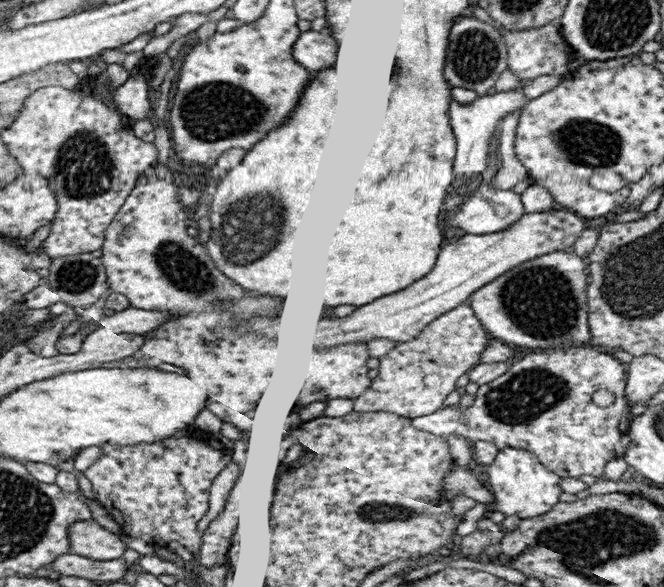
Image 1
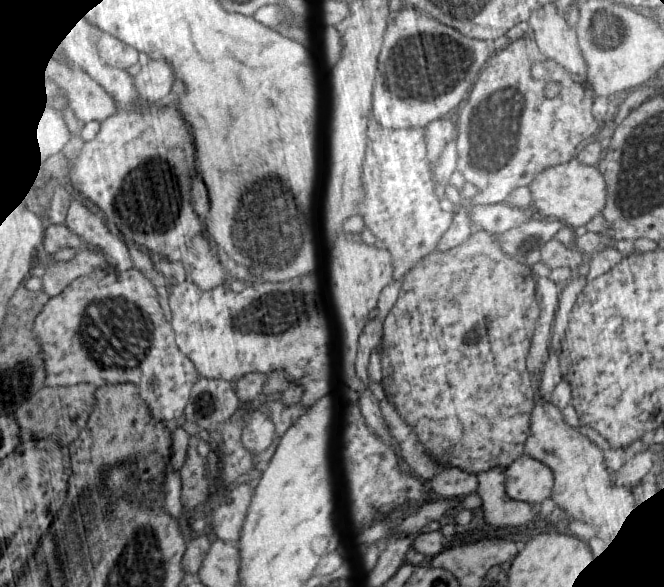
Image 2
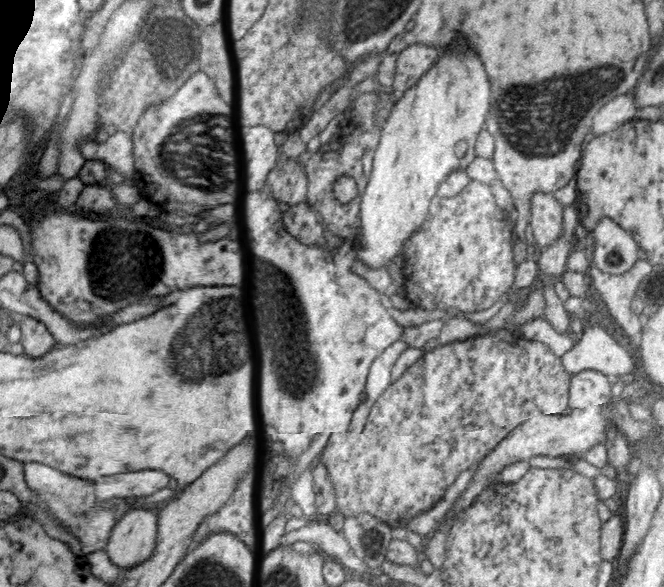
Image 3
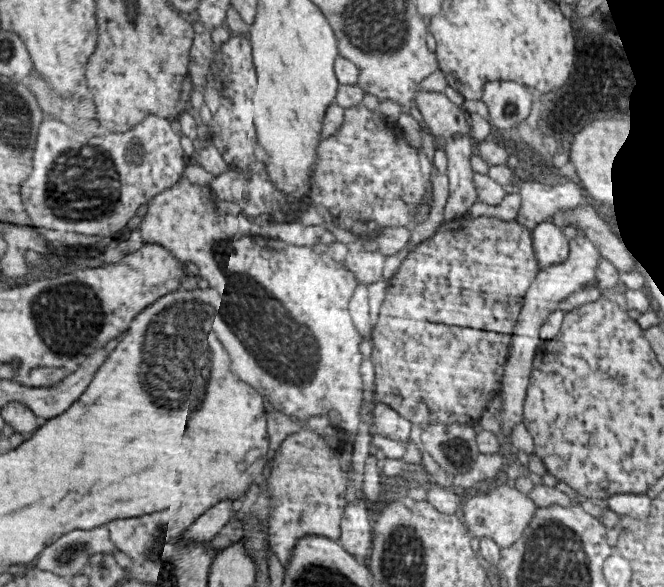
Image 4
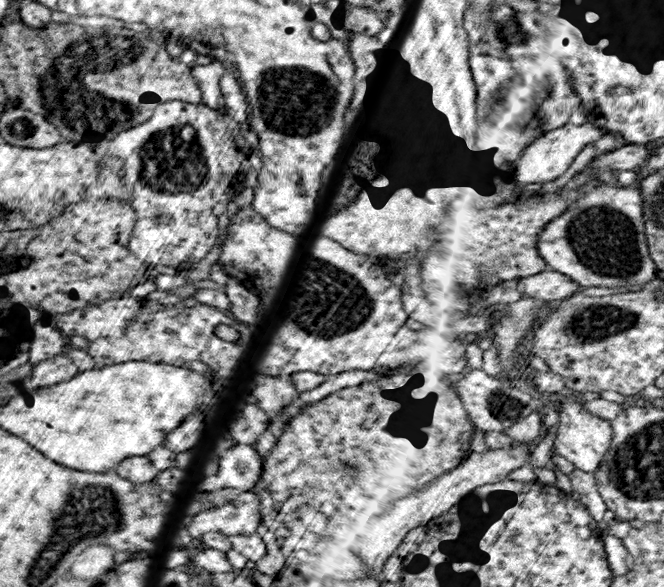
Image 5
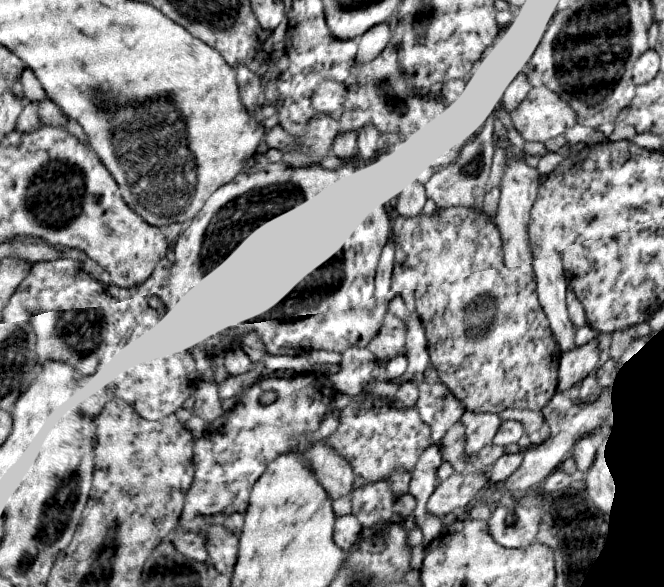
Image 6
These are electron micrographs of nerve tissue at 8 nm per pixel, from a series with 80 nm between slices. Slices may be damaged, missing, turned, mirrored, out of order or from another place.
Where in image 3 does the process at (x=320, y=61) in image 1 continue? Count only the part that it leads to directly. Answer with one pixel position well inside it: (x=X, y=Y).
(x=37, y=339)

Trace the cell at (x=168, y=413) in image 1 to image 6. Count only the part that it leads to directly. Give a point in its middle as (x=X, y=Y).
(x=288, y=556)

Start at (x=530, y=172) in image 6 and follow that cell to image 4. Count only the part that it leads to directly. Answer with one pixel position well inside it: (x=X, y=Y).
(x=550, y=285)

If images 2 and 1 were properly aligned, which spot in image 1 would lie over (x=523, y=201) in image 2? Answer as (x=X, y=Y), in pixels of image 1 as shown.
(x=488, y=457)

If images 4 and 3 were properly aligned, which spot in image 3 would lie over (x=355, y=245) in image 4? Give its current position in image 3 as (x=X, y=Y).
(x=411, y=307)

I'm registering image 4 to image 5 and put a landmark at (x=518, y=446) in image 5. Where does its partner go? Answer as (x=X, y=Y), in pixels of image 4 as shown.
(x=496, y=453)

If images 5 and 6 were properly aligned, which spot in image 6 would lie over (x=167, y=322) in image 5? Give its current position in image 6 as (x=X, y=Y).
(x=234, y=438)

